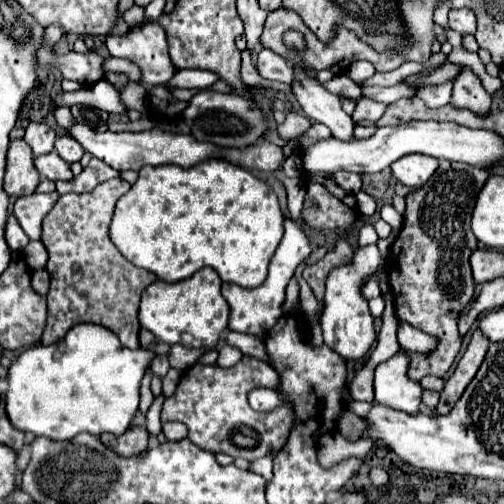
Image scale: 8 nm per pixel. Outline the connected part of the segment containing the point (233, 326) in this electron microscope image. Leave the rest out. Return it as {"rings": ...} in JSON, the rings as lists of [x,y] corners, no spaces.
{"rings":[[[287,218],[285,222],[285,236],[275,252],[275,256],[271,258],[271,264],[269,264],[269,274],[265,278],[265,282],[257,288],[243,288],[243,286],[237,286],[237,284],[229,284],[225,282],[223,288],[221,288],[221,294],[225,296],[225,300],[229,302],[231,306],[231,318],[229,318],[229,330],[237,330],[237,332],[245,332],[245,334],[255,334],[255,336],[265,336],[273,326],[275,322],[281,318],[281,304],[285,300],[285,288],[287,288],[287,282],[291,280],[297,264],[307,258],[311,254],[311,246],[303,234],[303,230],[297,228],[295,222],[291,222]]]}

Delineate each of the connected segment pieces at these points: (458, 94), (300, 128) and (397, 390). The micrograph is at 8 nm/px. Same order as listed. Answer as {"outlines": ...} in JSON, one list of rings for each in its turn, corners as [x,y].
{"outlines":[[[[463,68],[453,84],[451,104],[455,108],[467,108],[471,112],[479,112],[479,116],[487,116],[491,110],[491,96],[483,90],[479,78],[469,68]]],[[[289,112],[287,118],[285,118],[285,122],[283,124],[277,124],[277,132],[287,142],[287,140],[293,140],[293,138],[305,134],[309,126],[311,126],[311,120],[309,118],[301,116],[297,112]]],[[[397,352],[375,368],[375,404],[417,414],[421,408],[421,394],[421,386],[407,378],[407,356]]]]}

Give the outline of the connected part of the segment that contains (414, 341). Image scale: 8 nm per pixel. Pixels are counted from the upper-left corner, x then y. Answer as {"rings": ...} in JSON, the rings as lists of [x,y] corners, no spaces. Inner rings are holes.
{"rings":[[[401,324],[401,326],[399,326],[397,338],[399,338],[401,348],[413,350],[413,352],[423,352],[423,350],[425,350],[425,352],[431,352],[429,348],[435,346],[435,338],[431,338],[429,334],[421,332],[421,330],[411,328],[409,324]]]}

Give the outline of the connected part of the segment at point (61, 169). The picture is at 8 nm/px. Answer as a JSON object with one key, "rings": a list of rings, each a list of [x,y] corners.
{"rings":[[[49,152],[35,158],[35,168],[41,176],[57,182],[57,180],[73,180],[73,172],[65,160],[59,158],[57,152]]]}

